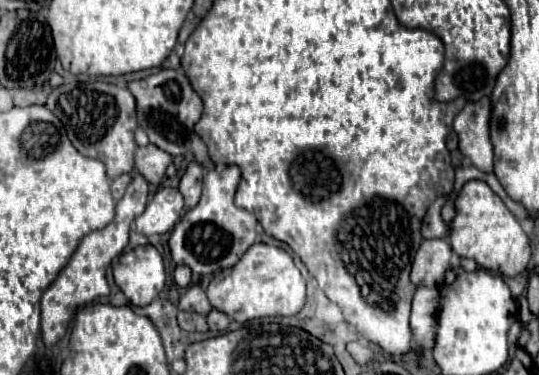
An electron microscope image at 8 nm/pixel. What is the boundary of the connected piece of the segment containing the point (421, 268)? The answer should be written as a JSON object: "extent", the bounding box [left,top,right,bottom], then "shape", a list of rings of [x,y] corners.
{"extent":[411,238,451,286],"shape":[[[443,238],[423,240],[411,268],[411,282],[415,286],[437,286],[449,268],[451,246]]]}

